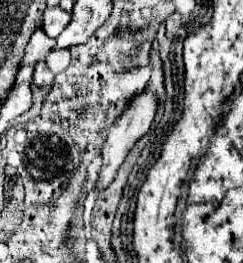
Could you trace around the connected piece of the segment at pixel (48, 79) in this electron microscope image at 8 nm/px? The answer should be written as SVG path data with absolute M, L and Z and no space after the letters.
M37 62L35 72L33 72L33 84L35 86L49 86L51 82L53 82L53 72L47 68L45 62Z

